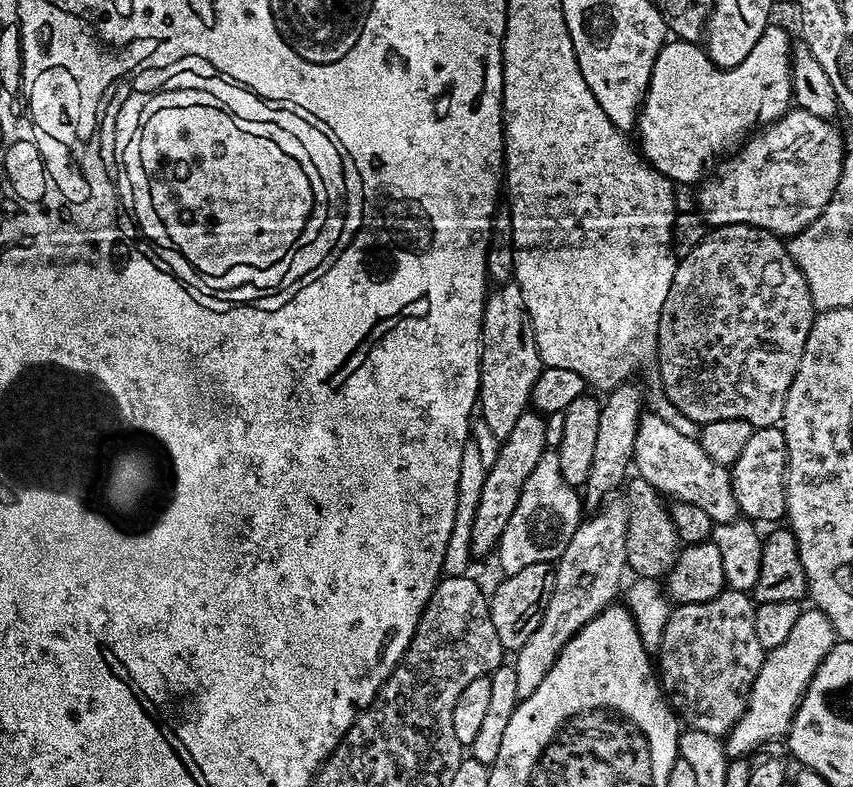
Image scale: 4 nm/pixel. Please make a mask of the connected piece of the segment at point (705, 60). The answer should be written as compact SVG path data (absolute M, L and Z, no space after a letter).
M772 22L762 34L762 38L758 38L758 46L754 46L754 50L750 50L750 54L746 54L746 58L742 58L738 66L719 68L699 43L679 38L669 39L654 62L648 92L644 95L643 106L640 107L638 148L644 159L654 170L670 178L677 186L699 185L705 179L704 171L707 170L708 164L735 153L757 129L775 124L793 107L793 47L794 40L788 37L787 30Z

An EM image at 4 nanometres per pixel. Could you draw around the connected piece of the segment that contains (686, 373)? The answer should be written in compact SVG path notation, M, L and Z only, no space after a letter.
M727 224L721 228L713 227L708 233L676 261L674 282L670 282L670 294L666 294L666 302L662 306L662 314L658 318L658 338L656 339L656 354L654 364L660 367L659 387L664 389L686 418L694 418L701 426L710 422L718 422L722 418L738 418L752 424L753 429L771 428L779 425L784 419L786 394L796 377L798 366L802 362L802 354L806 350L806 338L810 338L812 323L817 318L816 307L812 304L810 286L802 274L802 270L792 261L787 243L773 232L755 228L749 224Z

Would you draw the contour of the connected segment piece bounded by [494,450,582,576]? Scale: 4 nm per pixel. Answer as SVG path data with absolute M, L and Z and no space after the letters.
M546 450L530 472L530 478L526 478L522 498L518 498L518 506L514 506L514 514L510 514L510 522L506 522L506 530L502 530L502 538L494 549L494 556L500 559L501 573L513 576L518 570L526 570L526 566L559 561L582 522L580 512L581 493L562 478L562 462L558 462L556 451Z

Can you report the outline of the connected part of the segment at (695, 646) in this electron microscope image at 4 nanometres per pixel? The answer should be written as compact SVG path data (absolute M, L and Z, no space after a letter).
M731 590L720 592L706 602L676 604L669 611L666 630L658 649L658 679L667 693L668 703L689 729L724 738L744 717L748 709L748 693L762 670L766 655L762 642L758 642L758 633L754 630L755 613L756 604L749 593Z

